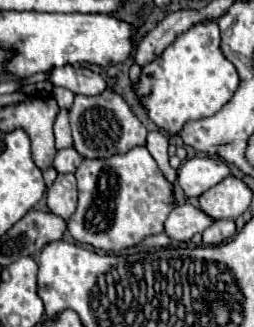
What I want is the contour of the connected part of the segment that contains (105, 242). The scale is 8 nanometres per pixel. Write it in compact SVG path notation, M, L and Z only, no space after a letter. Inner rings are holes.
M134 147L124 155L114 155L106 161L84 159L76 169L78 179L78 209L68 221L68 231L72 237L84 245L92 245L102 251L122 251L136 247L144 237L164 231L164 221L174 209L174 189L158 169L154 157L146 147Z

